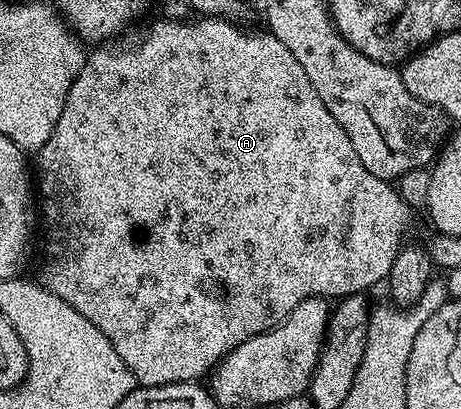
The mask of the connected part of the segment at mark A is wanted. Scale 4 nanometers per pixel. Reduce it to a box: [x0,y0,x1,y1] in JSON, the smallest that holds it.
[34,16,410,388]

